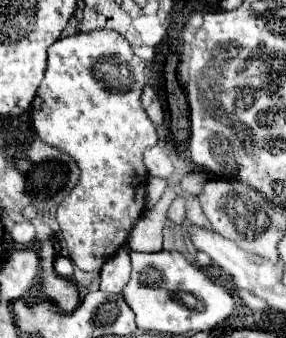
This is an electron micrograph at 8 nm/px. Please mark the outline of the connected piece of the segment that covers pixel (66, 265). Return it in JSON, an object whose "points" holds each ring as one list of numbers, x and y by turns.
{"points":[[58,257,56,259,56,265,54,265,54,269,56,269,56,273,58,275,62,275,62,277,72,277,72,273,74,273,74,265,72,265,72,261,68,259,68,257]]}

